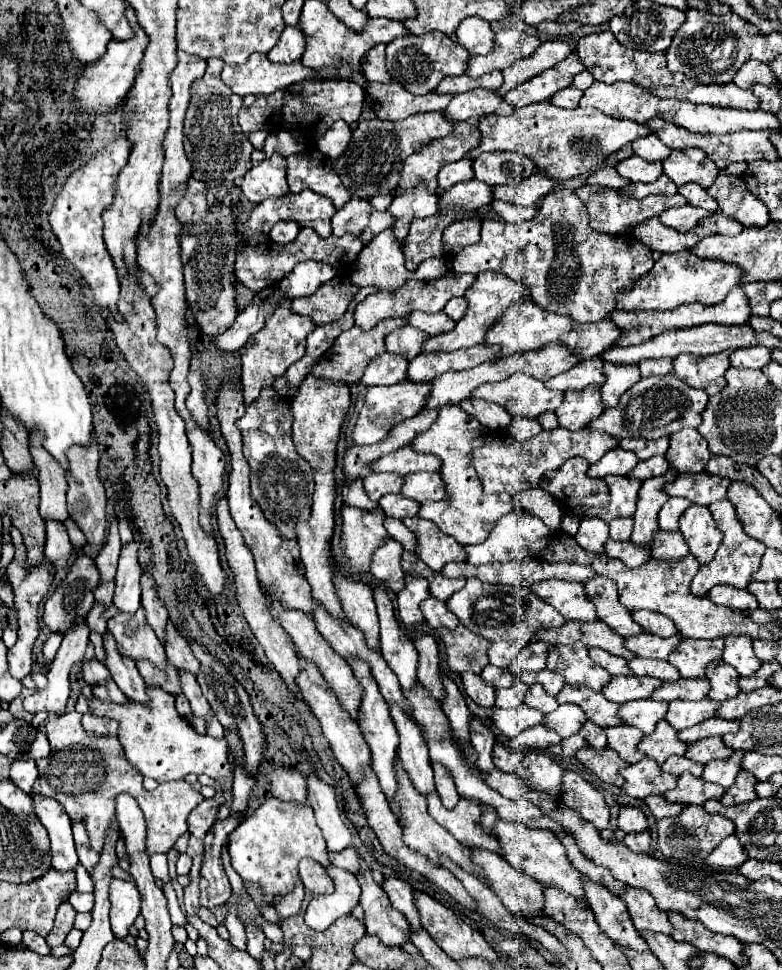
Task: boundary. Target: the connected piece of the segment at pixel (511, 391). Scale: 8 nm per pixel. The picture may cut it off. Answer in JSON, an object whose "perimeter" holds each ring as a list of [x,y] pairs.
{"perimeter":[[[515,373],[499,383],[479,385],[471,397],[499,403],[513,417],[527,419],[535,419],[545,411],[555,411],[563,401],[561,391],[551,391],[539,379],[525,373]]]}

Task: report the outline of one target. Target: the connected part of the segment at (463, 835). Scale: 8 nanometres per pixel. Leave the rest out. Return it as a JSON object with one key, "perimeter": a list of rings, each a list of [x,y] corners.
{"perimeter":[[[431,791],[431,795],[427,795],[427,803],[429,803],[429,815],[441,827],[445,827],[461,845],[483,847],[493,853],[499,853],[499,843],[495,841],[495,837],[487,835],[479,825],[481,813],[479,807],[475,807],[475,803],[471,803],[469,799],[461,799],[449,811],[443,807],[437,791]]]}

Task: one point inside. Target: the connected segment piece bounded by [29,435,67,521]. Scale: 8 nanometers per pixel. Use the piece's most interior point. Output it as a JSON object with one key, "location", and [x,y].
{"location":[52,481]}

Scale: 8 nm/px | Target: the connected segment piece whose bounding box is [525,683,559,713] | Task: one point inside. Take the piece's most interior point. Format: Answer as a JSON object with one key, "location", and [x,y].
{"location":[536,697]}

